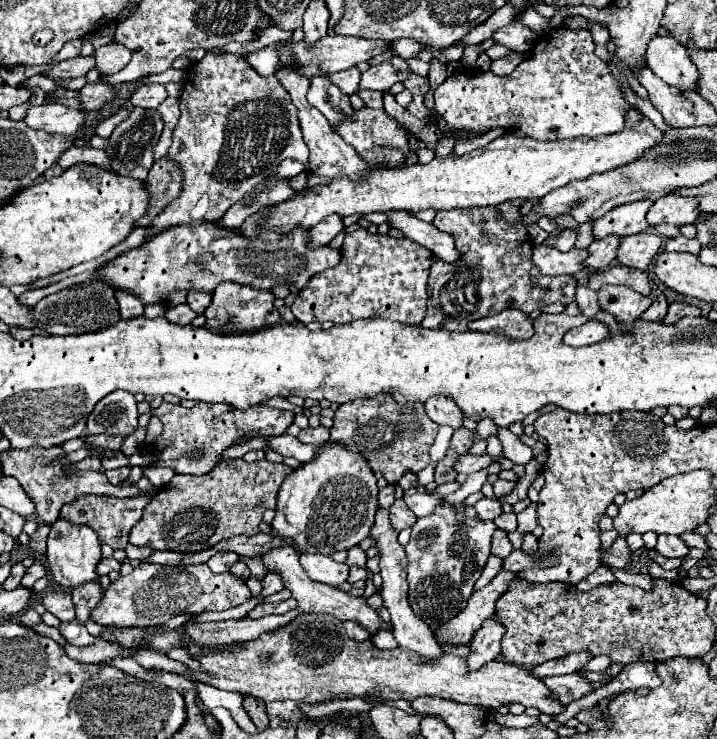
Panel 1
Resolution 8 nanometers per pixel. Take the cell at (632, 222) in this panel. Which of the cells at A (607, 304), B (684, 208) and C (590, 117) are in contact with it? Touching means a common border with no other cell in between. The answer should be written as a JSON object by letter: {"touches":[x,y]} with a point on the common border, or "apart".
{"A":"apart","B":{"touches":[646,213]},"C":"apart"}

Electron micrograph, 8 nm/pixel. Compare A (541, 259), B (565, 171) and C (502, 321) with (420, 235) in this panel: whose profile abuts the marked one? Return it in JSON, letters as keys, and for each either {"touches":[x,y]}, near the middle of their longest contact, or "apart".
{"A":"apart","B":{"touches":[398,210]},"C":"apart"}

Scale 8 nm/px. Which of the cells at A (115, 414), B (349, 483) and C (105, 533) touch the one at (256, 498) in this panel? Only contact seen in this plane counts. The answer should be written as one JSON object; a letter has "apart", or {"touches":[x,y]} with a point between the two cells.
{"A":"apart","B":{"touches":[280,487]},"C":{"touches":[140,518]}}

